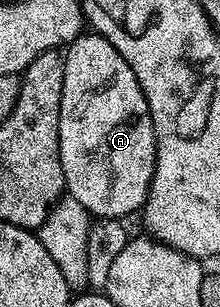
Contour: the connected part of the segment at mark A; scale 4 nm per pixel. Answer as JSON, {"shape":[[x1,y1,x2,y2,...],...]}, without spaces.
{"shape":[[83,32,71,41,64,49,64,91,60,95,60,167,64,171,65,192,89,211,91,218,119,218,126,219,129,213,137,214,146,201,146,196,152,183,154,164,156,163,156,135,152,127,152,115,148,111,148,103,144,99,144,91,140,91,140,83,136,83,136,75,132,75,132,67,124,63,124,55,108,43,99,33]]}

